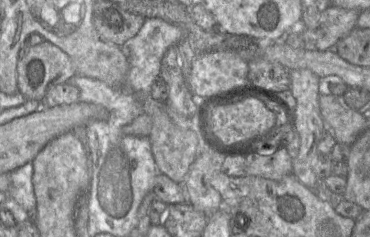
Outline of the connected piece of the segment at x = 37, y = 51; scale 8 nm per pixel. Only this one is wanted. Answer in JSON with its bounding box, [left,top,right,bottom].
[17,39,76,101]

